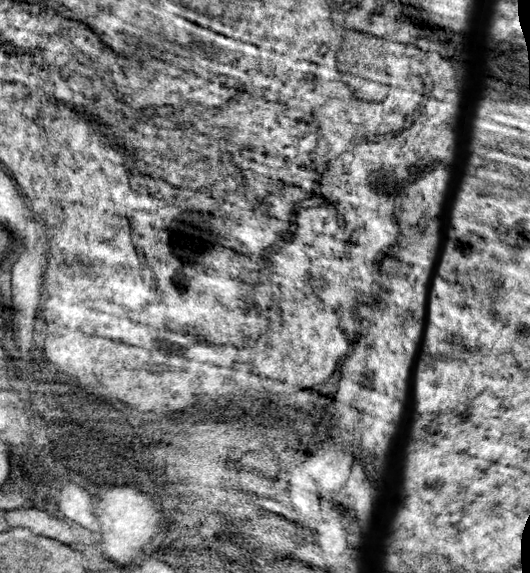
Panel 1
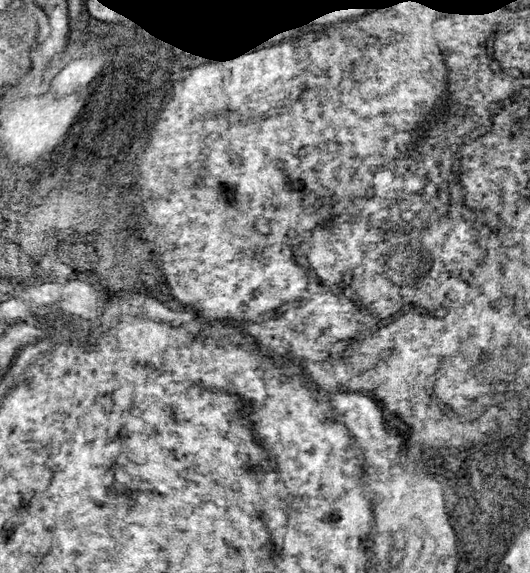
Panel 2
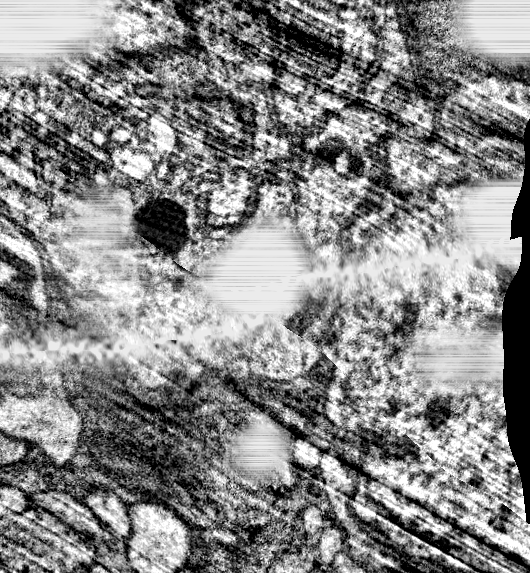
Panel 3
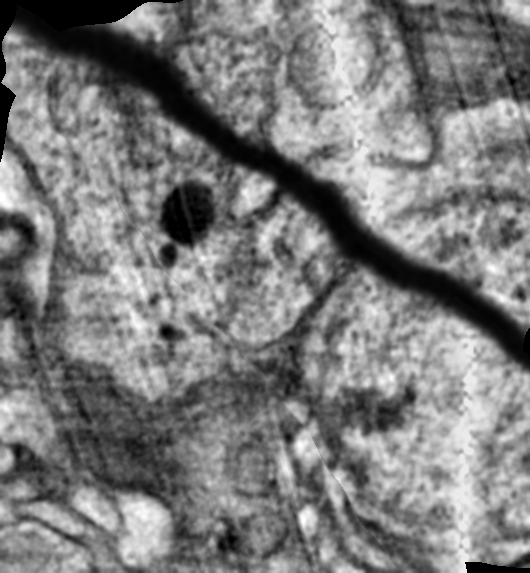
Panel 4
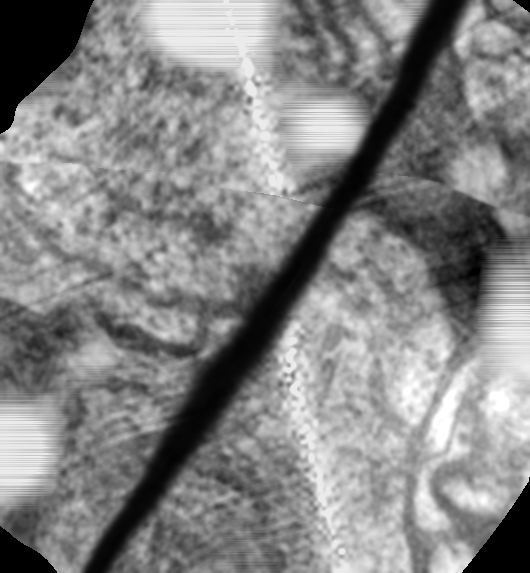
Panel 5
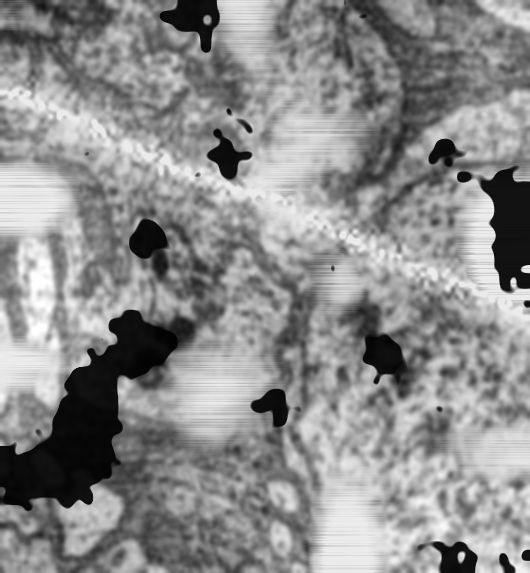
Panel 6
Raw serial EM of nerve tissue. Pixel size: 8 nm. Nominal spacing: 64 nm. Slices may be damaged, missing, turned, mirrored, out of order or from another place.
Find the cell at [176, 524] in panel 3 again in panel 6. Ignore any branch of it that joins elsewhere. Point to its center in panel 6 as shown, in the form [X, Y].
[90, 514]

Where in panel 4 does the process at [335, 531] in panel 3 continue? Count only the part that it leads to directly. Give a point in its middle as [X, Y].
[329, 547]

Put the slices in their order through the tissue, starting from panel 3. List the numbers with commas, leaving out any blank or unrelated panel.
3, 4, 1, 5, 2, 6

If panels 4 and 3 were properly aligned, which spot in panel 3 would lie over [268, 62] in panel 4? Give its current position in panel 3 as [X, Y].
[269, 34]

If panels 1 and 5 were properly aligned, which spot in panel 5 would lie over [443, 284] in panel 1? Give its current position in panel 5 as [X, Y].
[143, 206]

